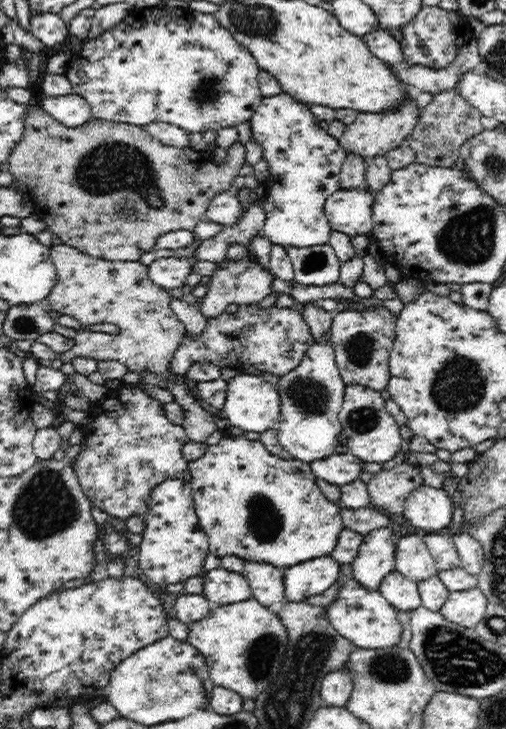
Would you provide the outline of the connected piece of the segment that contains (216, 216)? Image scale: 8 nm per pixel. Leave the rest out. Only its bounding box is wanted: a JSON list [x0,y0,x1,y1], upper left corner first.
[204,192,246,228]

